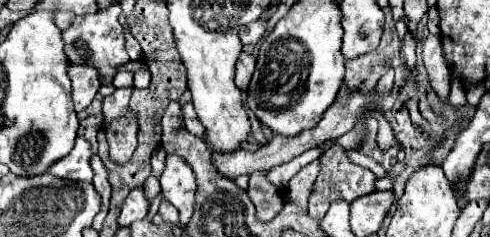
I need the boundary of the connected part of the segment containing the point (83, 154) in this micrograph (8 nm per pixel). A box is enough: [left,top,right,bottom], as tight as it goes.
[48,137,92,181]

